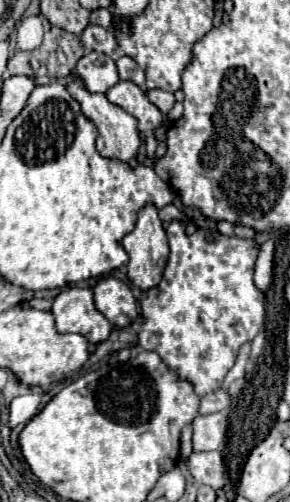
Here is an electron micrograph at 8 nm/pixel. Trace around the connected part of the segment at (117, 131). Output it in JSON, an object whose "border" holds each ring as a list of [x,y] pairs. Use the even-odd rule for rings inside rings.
{"border":[[[74,74],[68,76],[72,80],[72,84],[68,86],[68,92],[80,102],[82,112],[86,118],[90,118],[96,128],[98,128],[98,138],[96,138],[96,150],[112,160],[120,160],[120,162],[130,162],[132,158],[136,158],[138,148],[140,148],[140,136],[138,136],[138,128],[136,128],[136,118],[128,112],[124,112],[122,108],[118,108],[116,104],[108,102],[108,98],[104,94],[90,94],[84,84],[80,84],[80,80],[76,80]]]}

